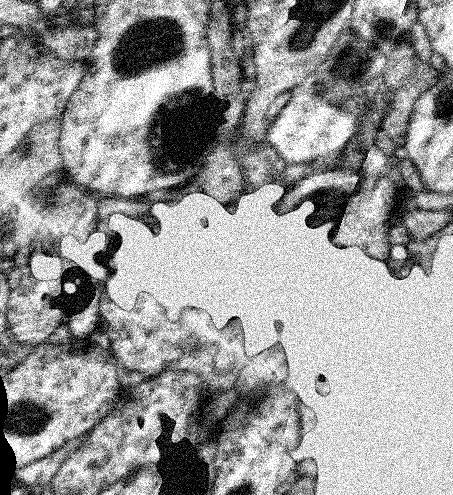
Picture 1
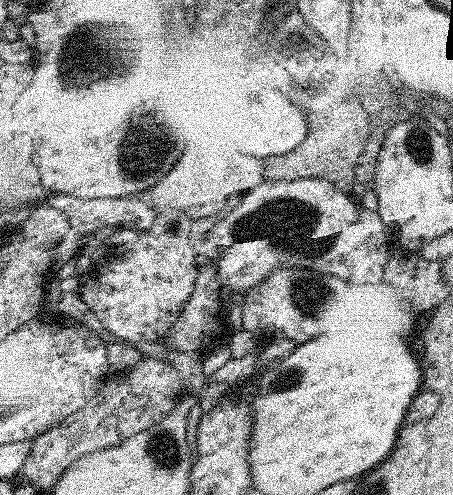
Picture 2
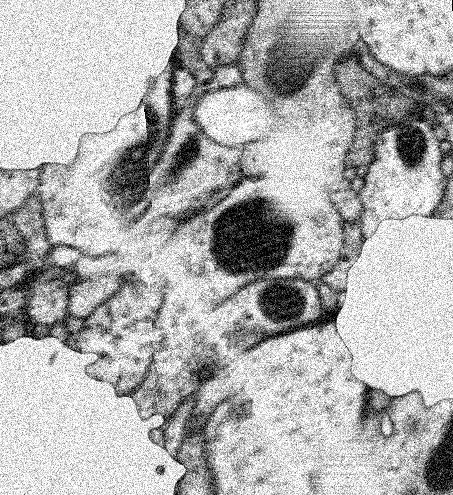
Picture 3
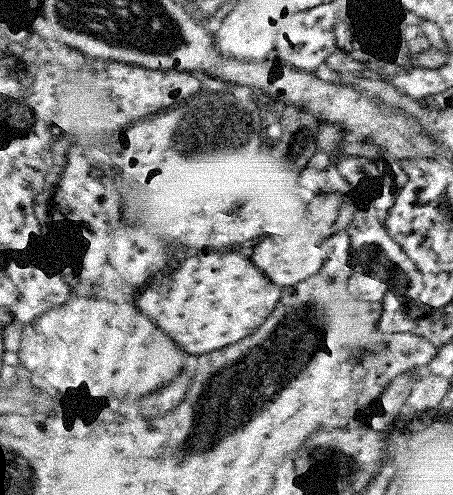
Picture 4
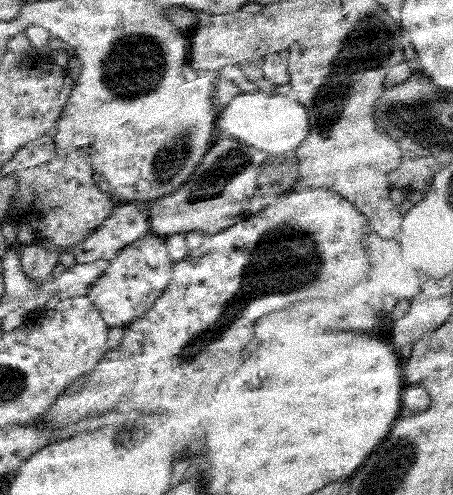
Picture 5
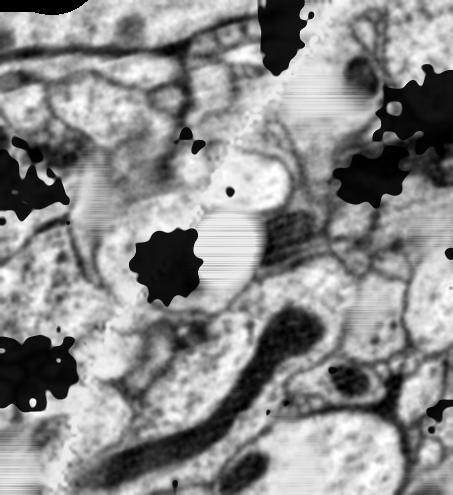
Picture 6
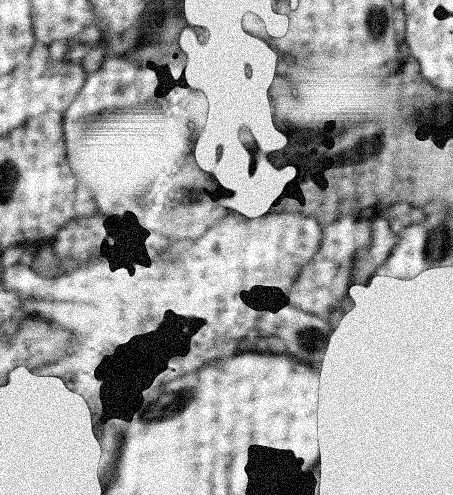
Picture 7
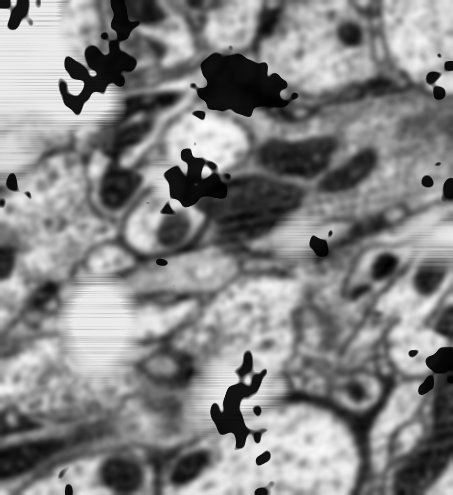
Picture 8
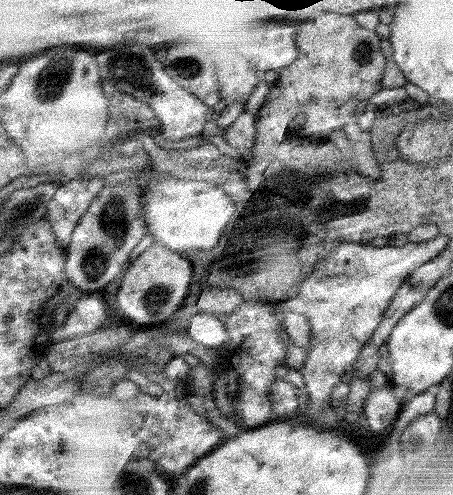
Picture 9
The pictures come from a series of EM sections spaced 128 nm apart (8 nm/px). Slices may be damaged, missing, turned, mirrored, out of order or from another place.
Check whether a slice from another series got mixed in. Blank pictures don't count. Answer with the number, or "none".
4

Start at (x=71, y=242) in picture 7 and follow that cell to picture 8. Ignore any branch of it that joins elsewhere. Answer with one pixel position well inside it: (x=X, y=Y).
(x=112, y=260)

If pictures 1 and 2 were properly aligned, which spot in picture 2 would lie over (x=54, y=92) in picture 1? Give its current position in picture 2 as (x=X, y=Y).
(x=0, y=101)

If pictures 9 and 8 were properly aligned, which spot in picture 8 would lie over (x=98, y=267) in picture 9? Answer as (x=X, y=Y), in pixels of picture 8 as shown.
(x=115, y=203)

